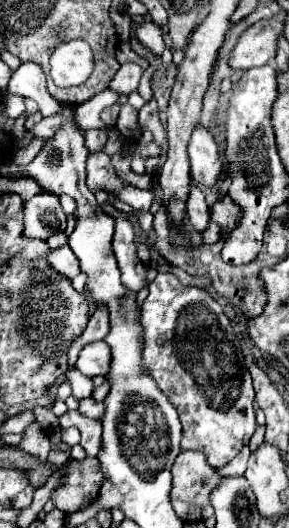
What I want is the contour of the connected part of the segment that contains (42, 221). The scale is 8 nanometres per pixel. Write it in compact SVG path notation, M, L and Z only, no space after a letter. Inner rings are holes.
M38 193L24 201L24 235L26 237L38 237L48 239L54 233L60 233L66 229L66 213L60 207L60 199L50 193Z

